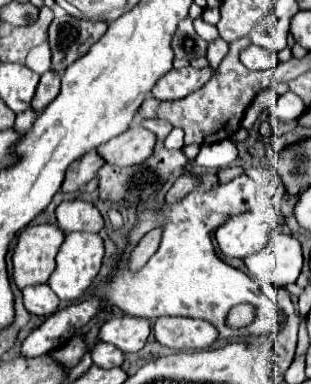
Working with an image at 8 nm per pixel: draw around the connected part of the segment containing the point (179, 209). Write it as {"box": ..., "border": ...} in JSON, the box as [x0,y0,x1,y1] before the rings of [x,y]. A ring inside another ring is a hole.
{"box":[20,174,285,358],"border":[[[200,174],[200,176],[202,176],[202,184],[194,192],[190,192],[186,198],[182,198],[178,204],[172,204],[172,206],[162,204],[160,212],[148,212],[148,210],[140,212],[136,226],[128,234],[130,248],[134,248],[136,242],[148,230],[164,224],[160,246],[142,270],[130,272],[126,266],[122,270],[114,270],[110,282],[96,290],[96,298],[70,304],[54,312],[52,316],[48,316],[36,330],[32,330],[20,346],[20,354],[26,358],[34,358],[34,356],[52,352],[60,344],[62,336],[70,338],[84,324],[88,324],[90,318],[96,316],[96,312],[102,308],[104,302],[110,302],[118,306],[120,310],[124,310],[126,314],[140,316],[140,318],[160,318],[160,316],[202,318],[214,324],[222,340],[256,338],[256,336],[274,339],[285,322],[285,314],[277,304],[264,296],[264,292],[252,278],[232,268],[230,264],[222,262],[216,256],[214,244],[210,240],[210,232],[218,228],[218,224],[250,208],[250,200],[254,198],[254,182],[246,174],[234,178],[228,184],[218,184],[216,174]],[[242,302],[250,302],[256,306],[256,320],[242,330],[232,330],[224,324],[226,314],[232,306]]]}

